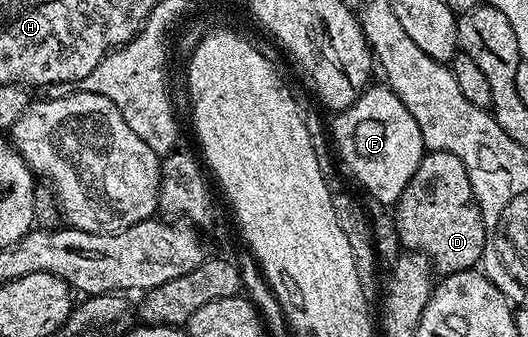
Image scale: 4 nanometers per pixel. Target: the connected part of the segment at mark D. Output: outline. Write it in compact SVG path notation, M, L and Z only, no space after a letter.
M437 150L425 153L418 172L410 176L402 196L395 202L395 210L396 234L403 249L423 254L441 275L471 270L483 259L486 232L482 212L474 188L470 188L470 176L466 176L458 156Z

